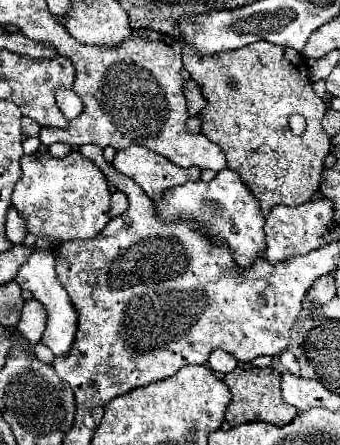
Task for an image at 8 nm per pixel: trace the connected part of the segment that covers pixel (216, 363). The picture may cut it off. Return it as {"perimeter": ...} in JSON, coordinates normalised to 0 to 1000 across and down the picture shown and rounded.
{"perimeter":[[[626,787],[615,800],[615,827],[621,831],[644,831],[644,836],[668,840],[668,836],[691,831],[691,822],[697,822],[697,809],[656,787]]]}

